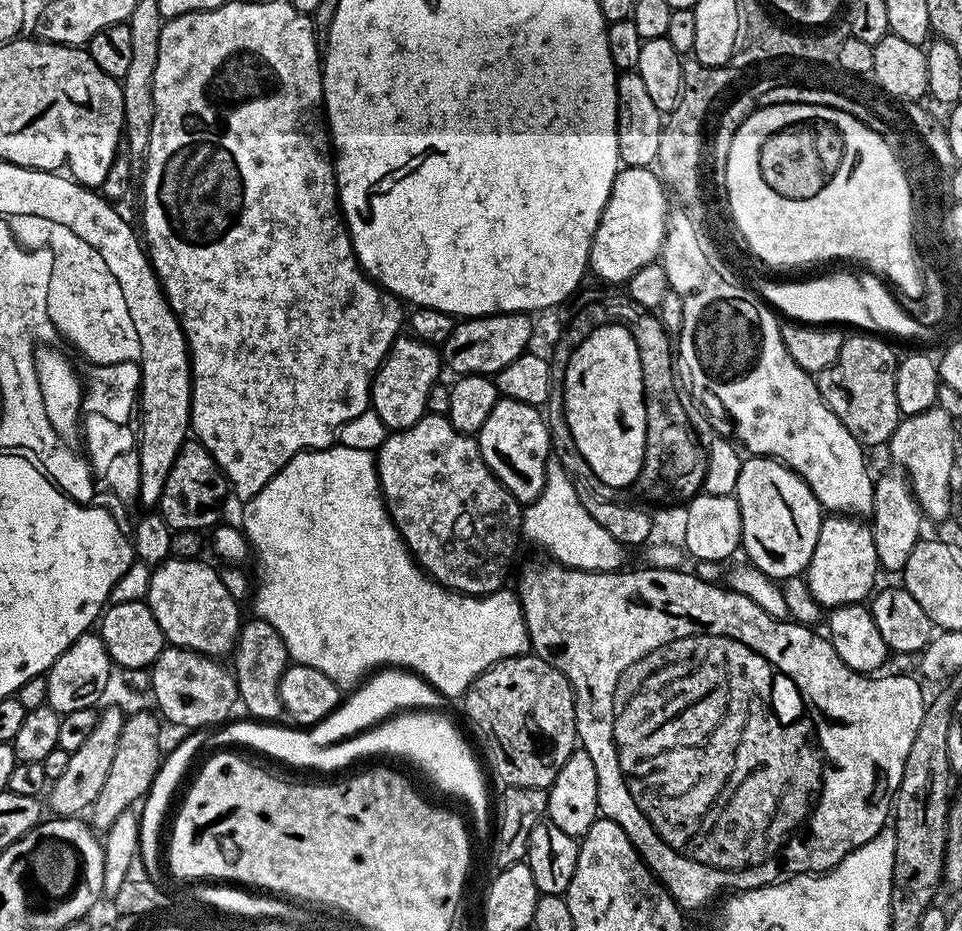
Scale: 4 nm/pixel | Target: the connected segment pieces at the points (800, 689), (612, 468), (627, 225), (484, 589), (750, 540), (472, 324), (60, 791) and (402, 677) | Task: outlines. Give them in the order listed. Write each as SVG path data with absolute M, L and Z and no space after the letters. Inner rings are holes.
M552 562L552 563L549 563L549 565L550 565L550 566L549 566L549 568L544 568L544 569L540 569L540 568L528 568L528 569L526 569L526 570L525 570L525 572L524 572L524 573L522 573L522 574L521 574L521 576L520 576L520 593L518 593L518 599L519 599L519 601L520 601L520 608L521 608L521 609L522 609L522 611L523 611L523 612L524 612L524 624L525 624L525 625L526 625L526 626L527 626L527 628L528 628L528 643L529 643L529 645L530 645L530 648L531 648L531 651L532 651L532 652L533 652L533 653L535 653L535 655L538 655L538 656L540 656L540 657L542 657L542 659L544 659L544 660L545 660L545 661L546 661L546 662L550 662L550 663L551 663L551 664L553 664L553 665L554 665L554 666L555 666L555 667L556 667L556 669L558 669L558 670L559 670L559 671L560 671L560 673L562 673L562 674L563 674L563 675L564 675L564 677L565 677L565 678L566 678L566 679L568 679L568 680L569 680L569 681L570 681L570 682L571 682L571 683L572 683L572 695L573 695L573 696L575 696L575 698L576 698L576 735L577 735L577 737L578 737L578 744L579 744L579 747L580 747L580 748L581 748L581 749L582 749L582 750L583 750L583 751L584 751L584 753L585 753L585 754L587 754L587 755L588 755L588 757L589 757L589 758L590 758L590 762L594 762L594 770L595 770L595 771L596 771L596 806L597 806L597 809L598 809L598 812L599 812L599 815L600 815L600 816L601 816L601 817L603 817L603 819L605 819L605 820L612 820L612 821L614 821L614 823L615 823L615 824L617 824L617 825L618 825L618 826L622 826L622 830L626 830L626 834L627 834L627 835L628 835L628 837L629 837L629 838L630 838L630 842L631 842L631 843L632 843L632 844L633 844L633 846L634 846L634 847L636 847L636 849L637 849L637 850L639 850L639 852L640 852L640 855L641 855L641 856L643 856L643 857L644 857L644 863L645 863L645 864L647 864L647 866L648 866L648 868L649 868L649 869L650 869L650 871L652 871L652 873L654 873L654 874L655 874L655 875L656 875L656 879L657 879L657 880L659 880L659 881L660 881L660 883L661 883L661 884L663 884L663 885L664 885L664 888L665 888L665 889L666 889L666 891L667 891L667 892L668 892L668 893L669 893L669 894L671 894L671 896L672 896L672 897L673 897L673 898L674 898L674 902L675 902L675 903L676 903L676 905L677 905L677 906L678 906L678 907L680 907L680 909L681 909L681 910L683 910L683 911L684 911L684 912L685 912L685 913L688 913L688 914L691 914L691 912L696 912L696 911L698 911L698 910L699 910L699 908L704 908L704 907L706 907L706 906L707 906L707 904L708 904L708 903L710 903L710 902L711 902L711 900L712 900L712 899L714 899L714 898L715 898L715 896L716 896L716 895L718 895L718 894L719 894L719 892L724 892L724 893L723 893L723 894L728 894L728 893L731 893L731 892L733 892L733 893L736 893L736 894L739 894L739 893L741 893L741 892L746 892L746 891L748 891L748 889L749 889L749 888L765 888L765 886L766 886L766 885L767 885L767 884L778 884L778 883L780 883L780 881L781 881L781 880L787 880L787 879L789 879L789 878L791 878L791 877L793 877L793 876L802 876L802 875L805 875L805 873L808 873L808 874L823 874L823 873L825 873L825 872L829 872L829 870L830 870L830 869L832 869L832 868L837 868L837 866L838 866L838 865L840 865L840 863L841 863L841 862L842 862L842 858L846 858L846 854L847 854L847 853L848 853L848 852L852 852L852 851L853 851L853 850L854 850L854 849L856 849L856 848L857 848L857 847L858 847L858 846L862 846L862 845L863 845L863 844L865 844L865 843L866 843L866 842L870 842L870 838L874 838L874 837L875 837L875 836L877 836L877 834L879 834L879 832L883 832L883 831L885 831L885 828L886 828L886 825L887 825L887 824L888 824L888 823L889 823L889 820L890 820L890 813L891 813L891 812L892 812L892 811L893 811L893 801L894 801L894 797L895 797L895 794L896 794L896 792L897 792L897 790L898 790L898 789L899 789L899 783L900 783L900 782L902 782L902 774L903 774L903 766L904 766L904 765L906 765L906 756L907 756L907 754L908 754L908 753L909 753L909 751L910 751L910 746L912 746L912 745L913 745L913 743L914 743L914 738L915 738L915 737L917 737L917 733L918 733L918 726L920 726L920 725L921 725L921 723L922 723L922 716L923 716L923 712L924 712L924 710L925 710L925 705L926 705L926 695L925 695L925 696L924 696L924 692L923 692L923 690L922 690L922 689L920 689L920 684L919 684L919 682L918 682L918 681L916 681L916 680L915 680L915 678L914 678L914 677L915 677L915 675L912 675L912 674L891 674L891 675L892 675L892 676L882 676L882 675L883 675L883 674L865 674L865 673L863 673L863 672L856 672L856 671L855 671L855 670L854 670L854 669L851 669L851 668L850 668L850 666L846 666L846 664L845 664L845 662L842 662L842 659L841 659L841 658L838 658L838 654L836 654L836 653L835 653L835 650L834 650L834 646L833 646L833 645L832 645L832 644L831 644L831 642L830 642L830 640L829 640L829 639L828 639L828 638L825 638L825 637L824 637L824 636L823 636L823 635L821 635L821 636L822 636L822 637L820 637L820 636L819 636L819 634L818 634L818 633L816 633L816 632L811 632L811 630L810 630L810 629L808 629L808 628L803 628L803 626L802 626L802 625L800 625L800 624L792 624L792 623L793 623L793 621L792 621L792 620L791 620L791 619L787 619L787 620L779 620L779 619L778 619L778 618L774 618L774 617L771 617L771 616L770 616L770 614L768 614L768 613L767 613L767 612L765 612L765 611L764 611L764 610L762 610L762 607L760 607L760 606L758 606L758 605L756 605L756 604L755 604L755 603L754 603L754 602L752 602L752 601L751 601L751 600L750 600L750 598L748 598L748 597L744 597L744 596L743 596L743 594L742 594L742 593L736 593L736 592L733 592L733 591L732 591L732 589L730 589L730 588L729 588L729 587L727 587L727 586L721 586L721 585L720 585L720 584L719 584L719 583L712 583L712 582L710 582L710 581L703 581L703 580L702 580L702 578L700 578L700 577L698 577L698 576L696 576L696 574L695 574L695 571L692 571L692 570L688 570L688 572L684 572L684 571L685 571L685 570L681 570L681 569L680 569L680 568L653 568L653 567L651 567L651 566L643 566L643 567L644 567L644 568L640 568L640 569L638 569L638 570L637 570L637 572L628 572L628 571L629 571L629 570L617 570L617 571L614 571L614 572L584 572L584 571L582 571L582 570L581 570L581 569L580 569L580 568L566 568L566 567L564 567L564 565L563 565L563 564L557 564L557 563L555 563L555 562ZM668 760L728 760L728 776L724 776L724 777L722 777L722 778L721 778L721 780L719 780L719 778L718 778L718 777L716 777L716 776L715 776L715 774L714 774L714 773L712 773L712 772L707 772L707 770L706 770L706 769L704 769L704 768L699 768L699 766L698 766L698 765L696 765L696 764L684 764L684 765L682 765L682 766L681 766L681 768L668 768Z
M613 322L601 325L572 351L569 365L566 366L562 420L568 424L570 434L573 435L582 458L589 463L593 477L600 479L606 487L624 488L627 484L635 485L639 481L644 465L648 409L644 404L640 345L633 329L631 332Z
M621 167L614 178L614 186L610 186L610 198L606 202L598 226L594 230L594 238L588 255L588 267L591 275L596 275L598 279L605 280L608 284L624 286L634 274L638 274L638 270L642 270L642 266L657 263L668 225L669 213L664 212L664 203L667 200L670 200L670 196L666 191L666 185L651 167Z
M425 414L414 426L393 431L375 453L380 492L412 559L438 583L466 596L499 592L508 580L516 543L522 540L522 504L486 466L479 439L459 432L444 414Z
M749 455L741 463L734 495L742 514L742 552L749 556L751 566L776 582L788 580L799 572L801 575L814 554L814 546L818 546L822 519L820 503L818 498L814 498L810 486L806 486L806 482L797 472L780 461L767 456Z
M497 312L494 316L464 318L442 346L442 364L457 377L492 376L528 351L533 321L522 312Z
M116 708L103 709L100 712L100 721L94 734L90 734L90 738L86 738L86 742L72 753L70 763L66 765L62 778L52 782L52 791L46 797L46 804L48 803L56 811L53 813L57 817L76 818L87 813L92 807L94 798L102 794L102 786L106 786L110 766L114 766L114 754L118 754L118 738L122 734L125 719L125 713L120 713Z
M381 669L369 675L359 687L353 689L339 705L338 711L328 715L313 725L305 740L308 745L329 746L355 735L360 729L381 723L392 715L407 710L442 710L448 704L448 698L442 695L432 684L427 683L416 673L405 669Z

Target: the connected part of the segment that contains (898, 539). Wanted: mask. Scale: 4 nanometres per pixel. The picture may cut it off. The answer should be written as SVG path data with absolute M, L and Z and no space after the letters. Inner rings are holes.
M889 469L873 483L870 527L879 567L898 574L903 571L906 559L921 537L920 526L924 523L924 515L912 493L907 475L901 469Z

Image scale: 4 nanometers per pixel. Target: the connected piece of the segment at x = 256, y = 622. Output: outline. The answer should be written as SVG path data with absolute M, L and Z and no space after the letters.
M259 618L245 619L236 635L236 647L231 653L231 671L236 677L236 694L239 703L244 704L247 714L253 721L276 722L285 715L280 697L282 674L289 666L286 642L282 642L282 634L270 626L270 622Z

